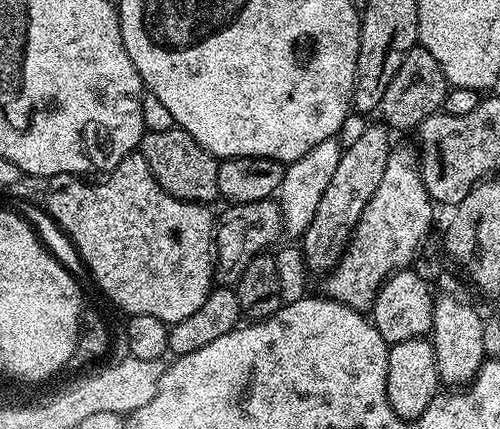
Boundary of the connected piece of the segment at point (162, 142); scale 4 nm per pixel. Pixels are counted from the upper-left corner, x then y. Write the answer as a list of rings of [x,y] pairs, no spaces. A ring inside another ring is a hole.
[[[173,126],[170,130],[145,131],[138,149],[146,158],[158,186],[179,200],[191,204],[211,205],[212,199],[220,196],[218,190],[218,160],[211,156],[201,144],[194,142],[188,132]]]

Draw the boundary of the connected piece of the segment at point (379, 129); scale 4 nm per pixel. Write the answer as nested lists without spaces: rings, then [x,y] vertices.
[[[377,122],[360,133],[349,147],[347,145],[341,151],[334,177],[330,180],[325,193],[322,194],[314,221],[304,232],[300,242],[305,264],[311,271],[322,270],[321,272],[324,272],[335,267],[347,247],[361,214],[384,176],[384,170],[386,170],[386,164],[392,151],[389,135],[391,135],[389,129]]]

